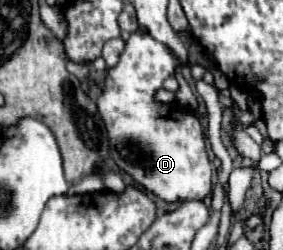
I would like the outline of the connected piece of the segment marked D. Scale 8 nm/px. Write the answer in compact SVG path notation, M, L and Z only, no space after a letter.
M144 28L134 32L122 52L120 62L108 70L104 92L98 96L98 112L108 130L110 158L124 170L136 184L142 184L146 192L156 194L164 202L184 202L184 200L204 200L212 192L212 162L206 152L206 138L202 122L194 112L174 108L156 100L156 92L162 82L174 73L176 58L162 42L156 42Z

